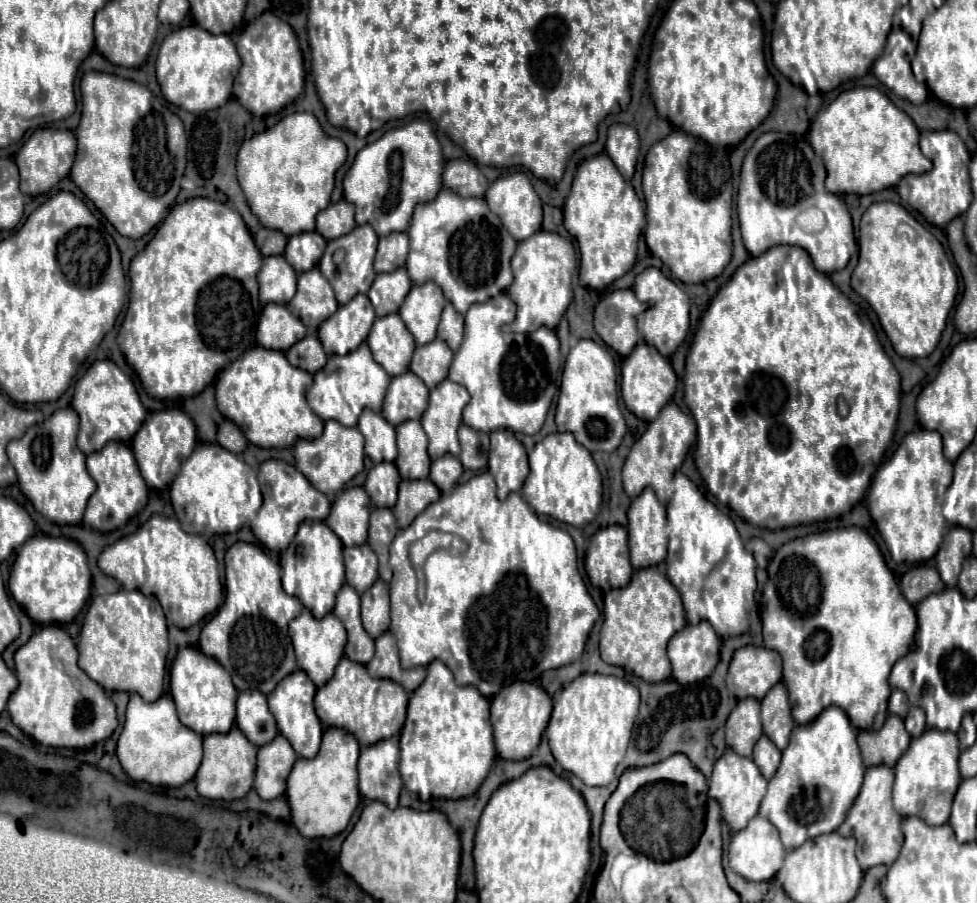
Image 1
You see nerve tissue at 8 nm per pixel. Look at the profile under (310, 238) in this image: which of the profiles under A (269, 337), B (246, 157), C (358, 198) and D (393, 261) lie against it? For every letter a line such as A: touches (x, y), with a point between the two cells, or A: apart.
A: apart
B: touches (301, 231)
C: apart
D: apart

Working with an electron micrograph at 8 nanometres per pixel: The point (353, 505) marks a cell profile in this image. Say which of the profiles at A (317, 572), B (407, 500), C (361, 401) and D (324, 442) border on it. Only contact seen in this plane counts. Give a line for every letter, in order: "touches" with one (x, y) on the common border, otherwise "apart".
A: touches (333, 533)
B: apart
C: apart
D: touches (339, 492)

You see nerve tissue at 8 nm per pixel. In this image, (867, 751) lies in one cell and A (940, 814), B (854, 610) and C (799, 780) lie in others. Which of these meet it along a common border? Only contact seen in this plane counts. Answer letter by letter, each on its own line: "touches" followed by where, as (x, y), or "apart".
A: touches (902, 752)
B: touches (877, 729)
C: touches (859, 750)

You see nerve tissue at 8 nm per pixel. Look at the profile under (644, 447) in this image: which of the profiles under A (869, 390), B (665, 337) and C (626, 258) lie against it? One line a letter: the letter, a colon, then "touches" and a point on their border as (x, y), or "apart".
A: touches (696, 426)
B: apart
C: apart

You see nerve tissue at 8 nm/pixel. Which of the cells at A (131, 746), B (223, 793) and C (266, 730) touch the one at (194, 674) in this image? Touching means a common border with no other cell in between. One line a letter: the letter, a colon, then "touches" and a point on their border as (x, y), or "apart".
A: touches (180, 719)
B: touches (218, 732)
C: touches (235, 708)

